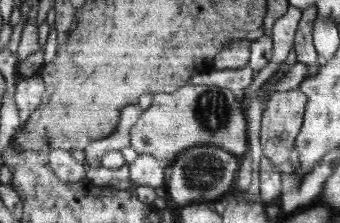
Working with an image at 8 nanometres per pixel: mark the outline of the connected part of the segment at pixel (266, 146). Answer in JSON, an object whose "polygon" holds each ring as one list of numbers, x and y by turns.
{"polygon":[[296,88,275,92,262,114,260,143,264,156,278,168,294,157,295,139,302,128,306,94]]}

